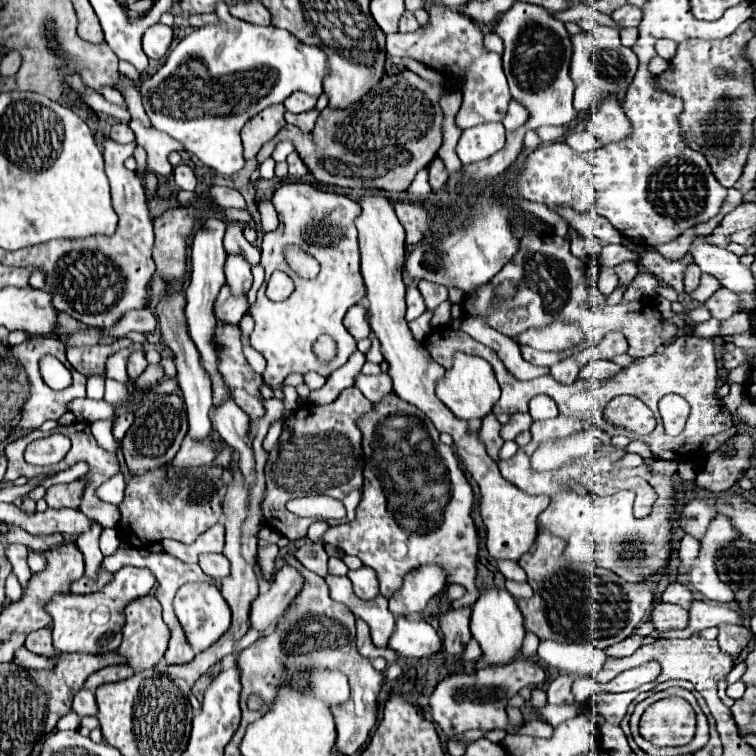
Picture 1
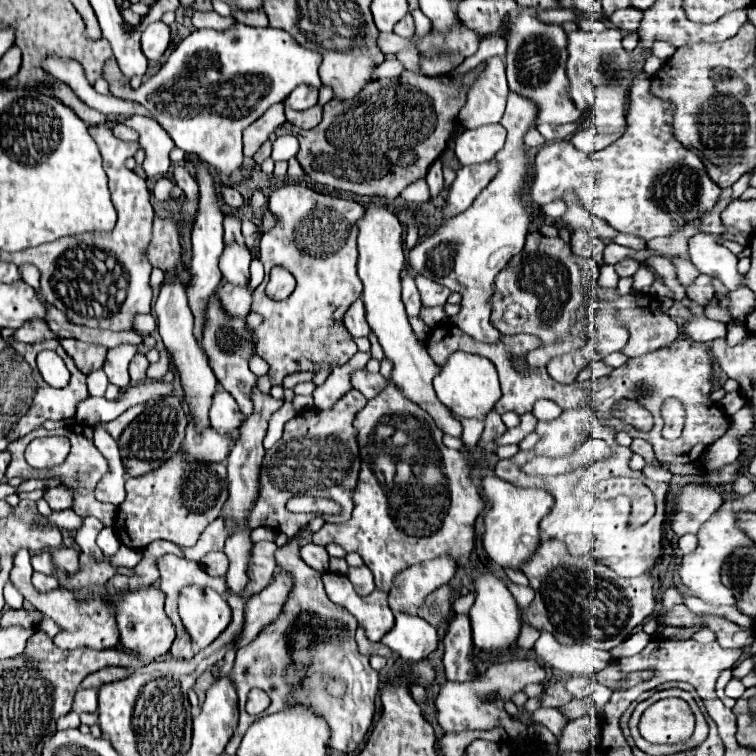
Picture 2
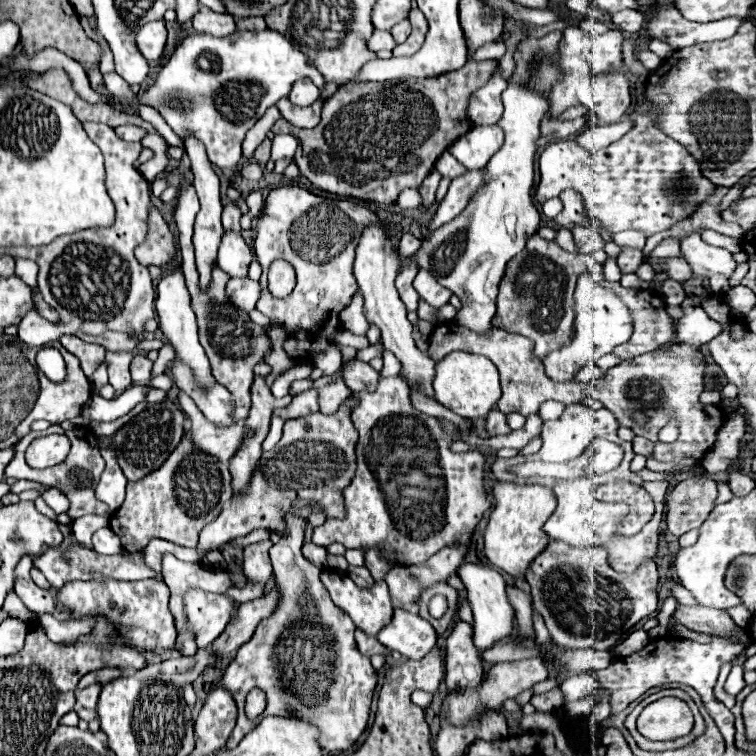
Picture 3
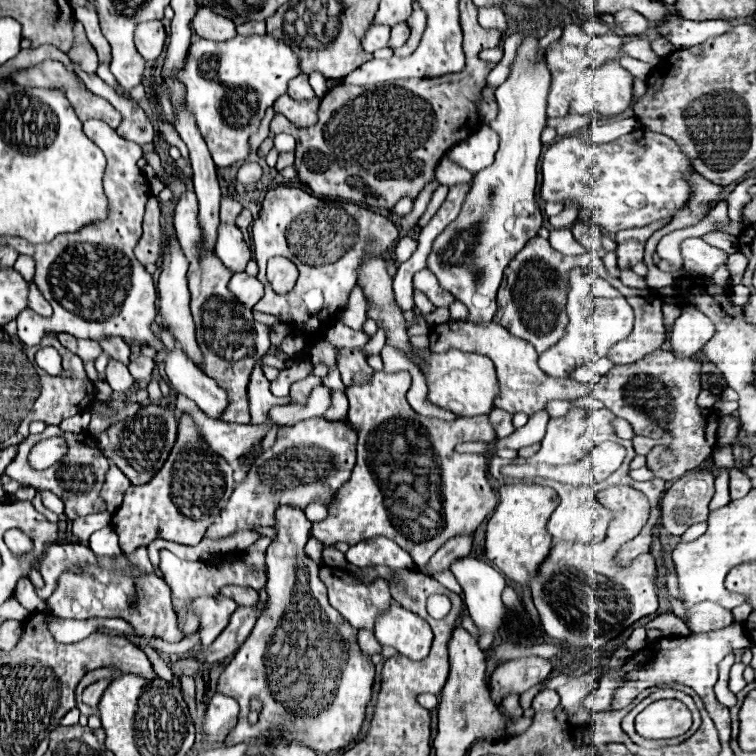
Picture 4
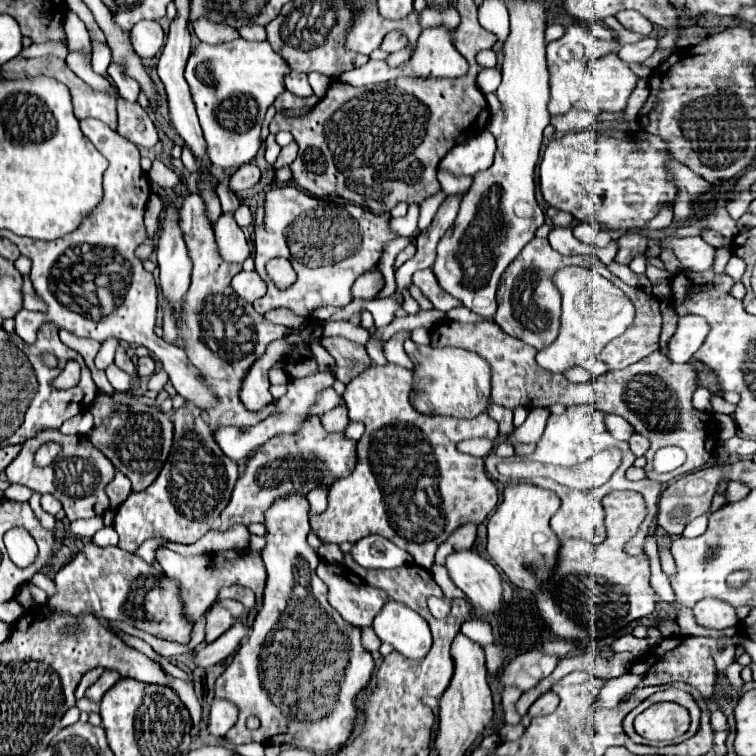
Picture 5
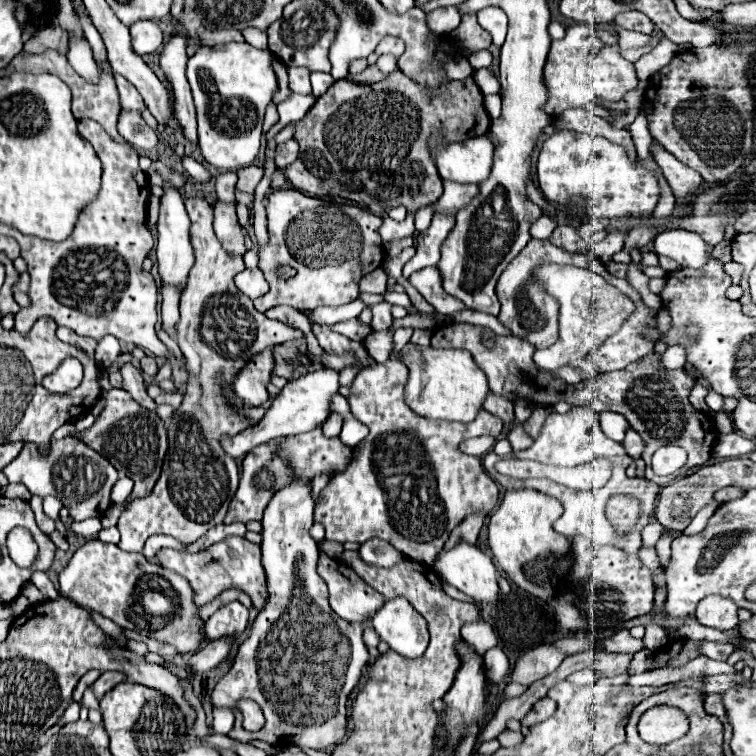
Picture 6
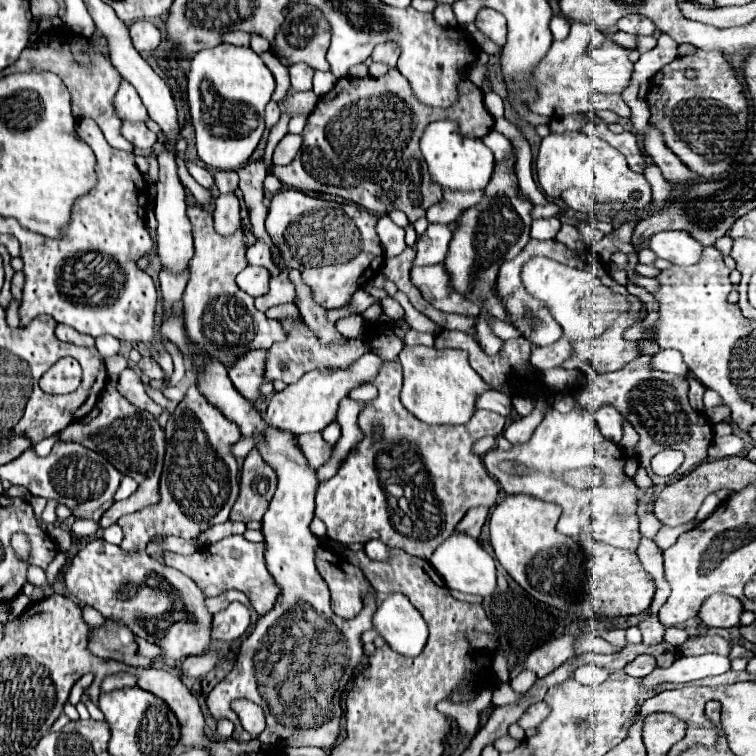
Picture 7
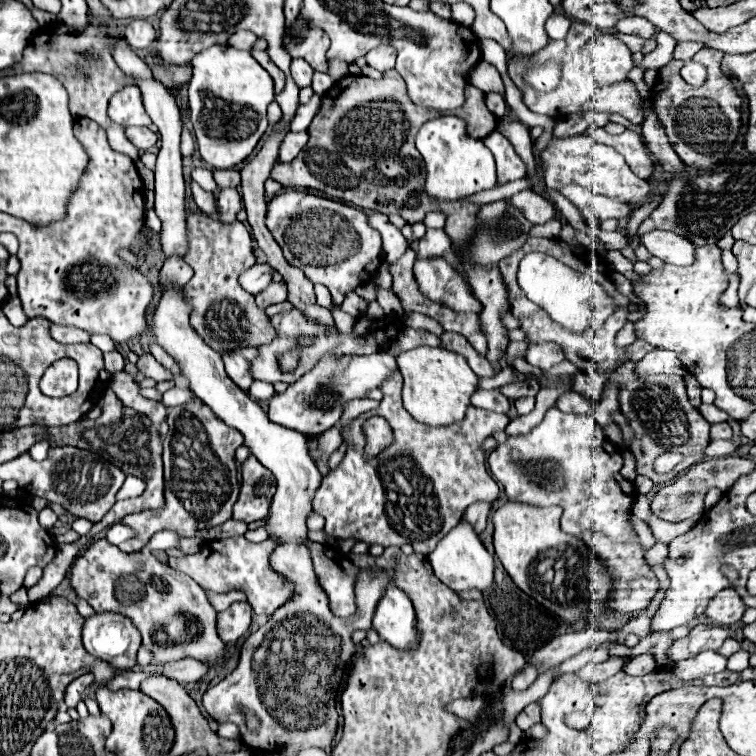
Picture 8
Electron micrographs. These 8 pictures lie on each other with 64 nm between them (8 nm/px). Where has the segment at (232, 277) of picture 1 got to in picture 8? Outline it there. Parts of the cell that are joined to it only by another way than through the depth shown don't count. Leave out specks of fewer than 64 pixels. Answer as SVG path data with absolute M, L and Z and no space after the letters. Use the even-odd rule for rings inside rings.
M232 188L232 190L220 190L216 204L218 204L218 214L220 214L218 220L222 224L236 222L236 214L242 210L242 198L236 192L236 188Z

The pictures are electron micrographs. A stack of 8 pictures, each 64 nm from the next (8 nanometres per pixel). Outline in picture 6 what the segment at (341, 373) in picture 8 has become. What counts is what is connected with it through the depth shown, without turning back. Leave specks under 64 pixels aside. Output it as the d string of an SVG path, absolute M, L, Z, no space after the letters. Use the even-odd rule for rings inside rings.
M324 368L324 370L304 374L302 378L292 380L282 388L282 392L272 400L272 406L266 412L266 416L256 426L252 426L250 430L244 430L240 434L234 434L234 436L226 434L220 440L220 444L224 444L226 454L240 460L252 448L256 448L258 444L264 444L264 442L268 442L272 438L294 436L294 434L308 432L308 430L312 430L314 426L320 426L326 420L326 416L330 414L330 396L336 394L338 388L340 388L340 382L338 382L338 372L336 370Z

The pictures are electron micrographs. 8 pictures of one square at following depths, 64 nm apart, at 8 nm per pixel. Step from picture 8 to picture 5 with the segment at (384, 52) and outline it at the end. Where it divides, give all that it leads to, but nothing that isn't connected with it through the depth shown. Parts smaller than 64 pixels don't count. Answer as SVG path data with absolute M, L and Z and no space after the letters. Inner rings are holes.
M394 30L394 32L390 32L390 34L384 38L384 42L382 42L380 48L386 50L386 52L396 52L396 50L402 50L406 44L408 44L408 38L406 38L402 32Z

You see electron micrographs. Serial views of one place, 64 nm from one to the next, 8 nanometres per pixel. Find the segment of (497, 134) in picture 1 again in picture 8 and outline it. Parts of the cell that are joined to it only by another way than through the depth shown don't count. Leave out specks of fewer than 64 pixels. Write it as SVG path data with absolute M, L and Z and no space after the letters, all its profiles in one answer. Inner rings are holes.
M442 116L426 122L416 136L416 148L426 162L426 194L436 200L460 200L496 186L494 156L482 140L466 134L466 122L462 118Z

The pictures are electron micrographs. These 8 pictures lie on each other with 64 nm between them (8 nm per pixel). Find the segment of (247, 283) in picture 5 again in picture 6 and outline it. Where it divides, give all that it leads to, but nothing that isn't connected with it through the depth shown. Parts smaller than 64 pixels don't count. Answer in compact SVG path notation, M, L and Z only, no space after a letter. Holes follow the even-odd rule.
M248 268L242 270L240 274L234 276L234 284L236 284L236 288L242 294L246 294L252 300L260 298L260 296L264 296L268 292L268 282L264 280L262 270L258 270L258 268L254 268L254 270L248 270Z

